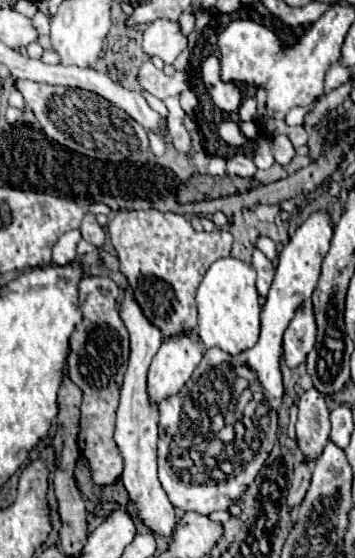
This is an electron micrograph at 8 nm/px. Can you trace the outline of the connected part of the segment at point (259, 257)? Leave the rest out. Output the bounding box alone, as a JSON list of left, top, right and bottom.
[251,247,275,295]

